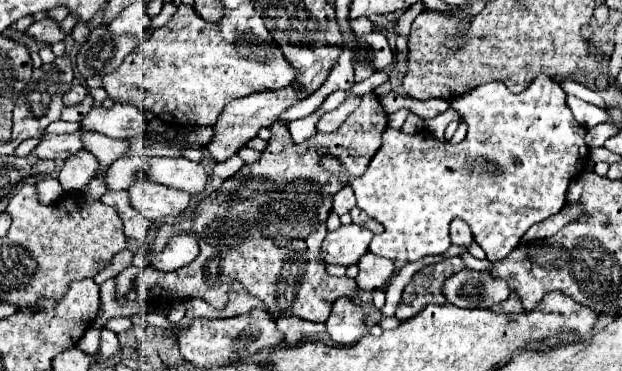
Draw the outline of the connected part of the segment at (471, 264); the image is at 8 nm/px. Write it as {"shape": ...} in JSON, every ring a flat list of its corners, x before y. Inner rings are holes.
{"shape":[[465,252,461,258,463,258,467,270,487,270,487,268,491,268,491,262,487,262,487,260,477,260,477,258,473,258,469,252]]}

